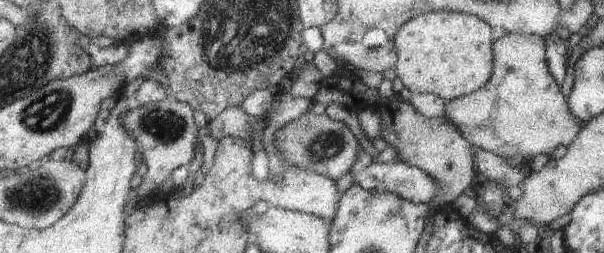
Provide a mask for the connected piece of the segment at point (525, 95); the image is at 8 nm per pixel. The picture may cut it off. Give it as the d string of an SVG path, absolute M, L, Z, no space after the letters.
M507 33L504 37L496 39L492 43L491 53L493 54L493 65L491 70L490 78L488 82L478 90L457 98L454 100L449 100L445 103L445 117L458 129L460 135L463 139L466 139L467 143L470 143L474 148L479 148L489 153L501 156L502 158L522 158L522 159L532 159L536 155L545 155L548 157L553 150L557 149L559 146L568 146L575 139L577 134L580 134L581 127L584 122L576 120L567 109L567 104L565 103L563 96L560 91L560 87L554 82L551 74L547 69L547 62L545 59L545 42L544 38L537 36L522 36L514 33Z

